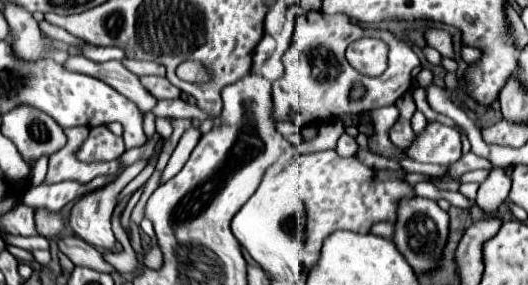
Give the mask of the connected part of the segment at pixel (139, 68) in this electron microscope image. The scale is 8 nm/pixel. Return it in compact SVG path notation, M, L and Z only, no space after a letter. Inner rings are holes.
M124 58L124 66L136 74L136 76L144 76L144 74L156 74L156 72L162 72L164 74L164 68L160 68L158 64L154 62L140 62L140 60L128 60Z

